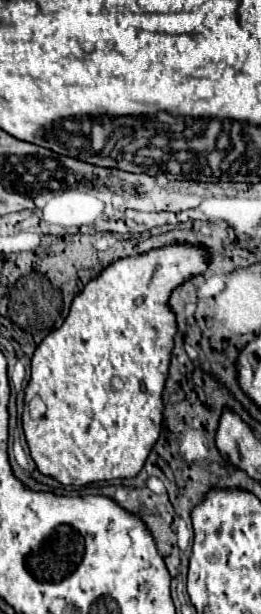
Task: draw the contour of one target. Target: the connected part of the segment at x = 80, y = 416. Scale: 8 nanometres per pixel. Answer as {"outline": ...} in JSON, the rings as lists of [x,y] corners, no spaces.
{"outline":[[[176,242],[176,244],[170,244],[170,246],[160,246],[160,248],[152,248],[144,254],[138,254],[138,256],[126,256],[126,258],[120,258],[112,264],[108,264],[94,280],[90,280],[82,292],[78,292],[74,296],[74,302],[70,306],[70,314],[68,318],[64,320],[64,324],[56,330],[52,330],[42,342],[40,346],[36,348],[34,356],[32,356],[32,376],[30,376],[30,382],[26,386],[26,400],[34,398],[34,396],[40,396],[42,402],[46,404],[46,412],[42,418],[34,420],[28,416],[28,412],[24,412],[22,416],[22,426],[24,426],[24,434],[26,434],[26,442],[28,442],[28,448],[30,448],[30,454],[38,466],[38,470],[46,476],[52,476],[56,480],[60,480],[62,484],[74,484],[74,486],[84,486],[84,484],[90,484],[90,482],[98,482],[98,480],[112,480],[112,478],[132,478],[136,476],[154,442],[158,440],[160,436],[160,428],[162,428],[162,410],[164,410],[164,404],[162,404],[162,396],[160,392],[164,390],[164,384],[166,384],[166,376],[168,376],[168,366],[170,366],[170,356],[172,356],[172,348],[174,348],[174,334],[178,330],[176,326],[176,314],[172,312],[168,300],[170,300],[170,294],[172,290],[176,290],[178,286],[182,286],[186,280],[198,276],[198,274],[204,274],[204,270],[208,268],[208,250],[204,244],[186,244],[186,242]]]}

